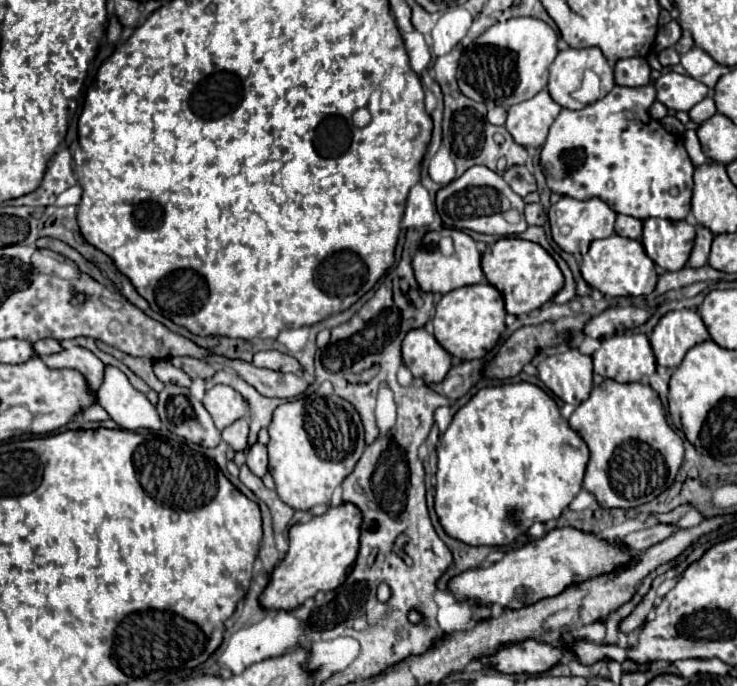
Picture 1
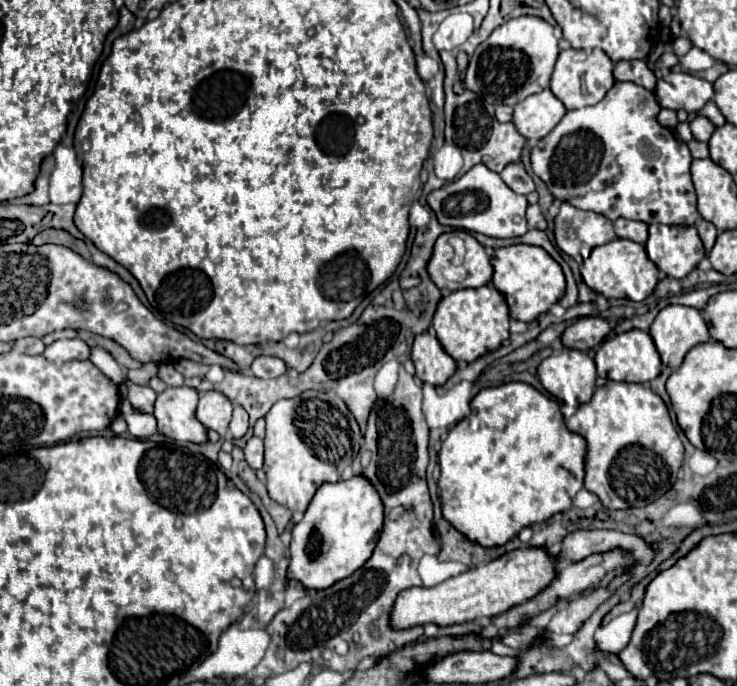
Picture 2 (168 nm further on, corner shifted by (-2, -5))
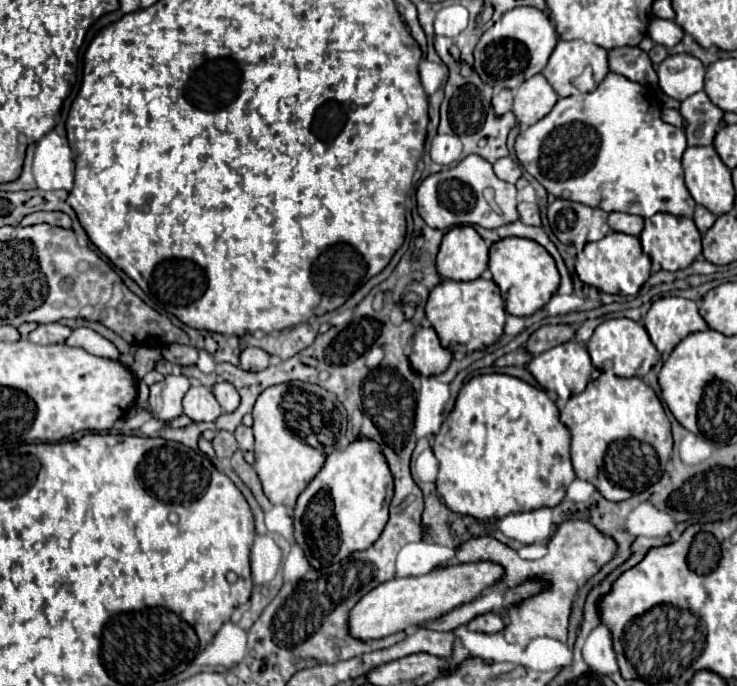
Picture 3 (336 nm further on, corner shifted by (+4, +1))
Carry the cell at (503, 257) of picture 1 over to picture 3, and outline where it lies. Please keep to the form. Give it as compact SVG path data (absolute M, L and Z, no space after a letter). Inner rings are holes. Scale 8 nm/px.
M503 238L489 250L489 270L493 282L501 288L505 310L513 316L531 316L541 310L559 288L559 272L551 254L537 242L527 238Z

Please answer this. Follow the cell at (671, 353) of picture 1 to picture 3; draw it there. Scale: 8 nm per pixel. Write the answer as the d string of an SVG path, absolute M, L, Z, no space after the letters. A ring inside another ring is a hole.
M679 296L655 300L643 318L643 326L663 356L669 356L685 336L709 328L701 318L697 304Z

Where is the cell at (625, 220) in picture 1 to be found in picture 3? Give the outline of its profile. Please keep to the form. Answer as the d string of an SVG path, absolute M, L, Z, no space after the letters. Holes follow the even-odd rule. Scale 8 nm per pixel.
M611 212L607 222L615 232L623 232L623 234L631 234L631 236L639 236L641 230L643 230L643 218L641 216L633 216L633 214Z

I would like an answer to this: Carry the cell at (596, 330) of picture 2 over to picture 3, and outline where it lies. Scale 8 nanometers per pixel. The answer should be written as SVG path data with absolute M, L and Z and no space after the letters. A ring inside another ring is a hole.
M559 324L559 326L541 326L539 330L535 330L527 338L527 342L523 346L525 346L525 350L531 356L539 356L541 352L545 352L545 350L549 350L553 346L569 342L573 336L575 336L575 332L569 326L565 326L565 324Z

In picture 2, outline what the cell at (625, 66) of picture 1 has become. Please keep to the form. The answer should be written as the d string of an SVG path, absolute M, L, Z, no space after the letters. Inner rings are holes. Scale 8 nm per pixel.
M623 60L615 64L613 76L617 82L633 82L637 86L643 86L647 90L655 88L655 74L647 68L645 60Z

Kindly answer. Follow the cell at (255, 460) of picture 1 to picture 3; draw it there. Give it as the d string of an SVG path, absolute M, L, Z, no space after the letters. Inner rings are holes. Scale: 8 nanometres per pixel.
M241 424L241 426L235 430L235 438L237 438L237 444L239 444L239 448L241 448L243 452L253 448L253 432L251 432L249 426L243 426L243 424Z

